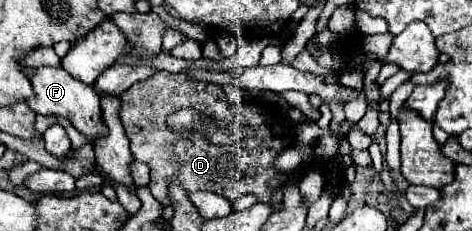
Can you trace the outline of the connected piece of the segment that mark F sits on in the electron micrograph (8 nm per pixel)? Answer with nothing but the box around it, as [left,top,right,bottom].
[26,67,106,141]

